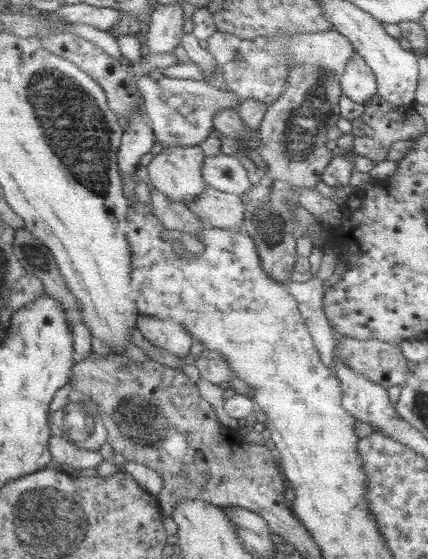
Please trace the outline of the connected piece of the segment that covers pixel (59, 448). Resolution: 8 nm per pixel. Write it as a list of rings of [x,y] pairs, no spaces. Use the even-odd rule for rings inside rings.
[[[65,436],[51,437],[49,445],[51,446],[53,459],[56,462],[64,463],[64,465],[68,464],[76,471],[91,467],[96,468],[104,461],[104,457],[98,451],[82,449]]]

